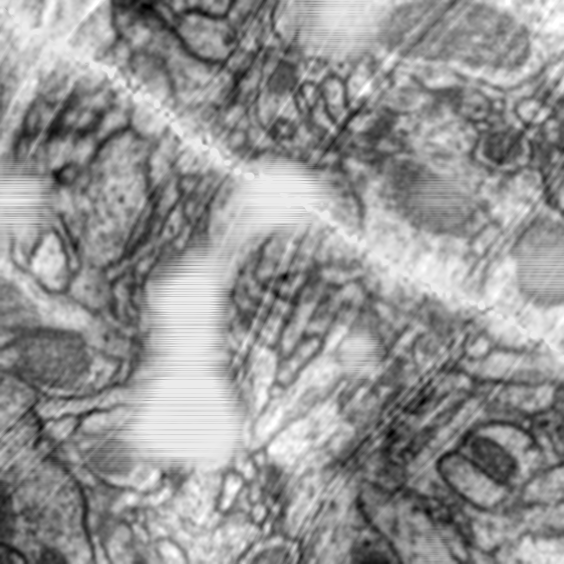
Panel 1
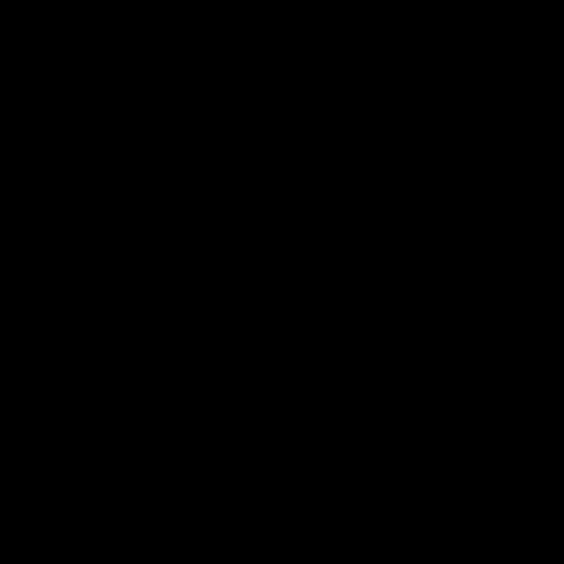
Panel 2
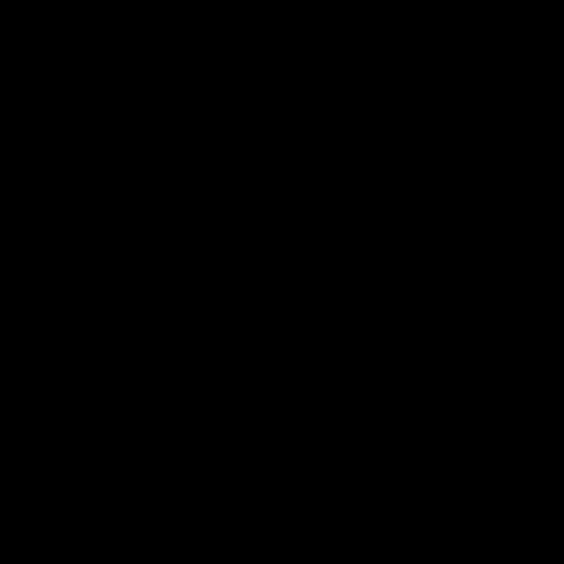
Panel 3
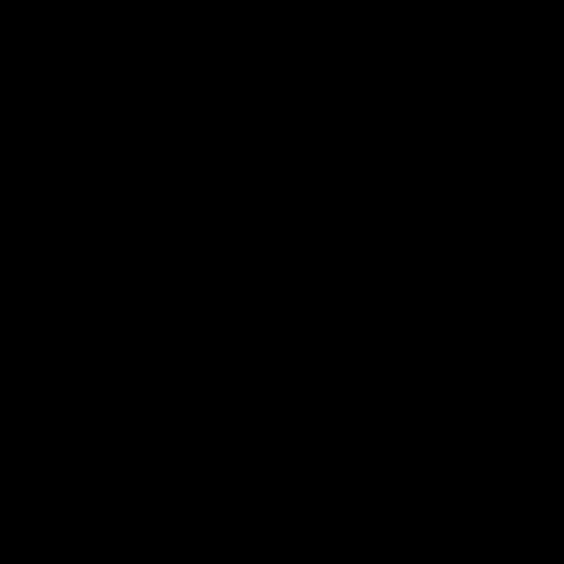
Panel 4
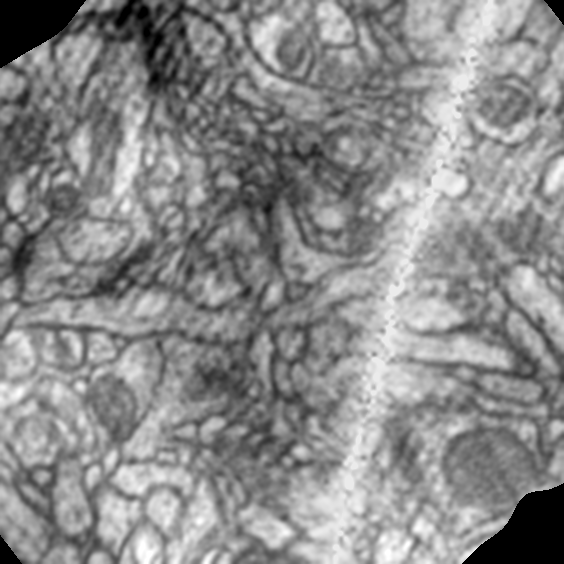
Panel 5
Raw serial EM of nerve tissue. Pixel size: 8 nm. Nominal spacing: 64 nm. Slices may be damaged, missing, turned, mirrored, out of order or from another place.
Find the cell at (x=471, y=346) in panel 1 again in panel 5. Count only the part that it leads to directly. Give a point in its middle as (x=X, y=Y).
(x=213, y=87)

